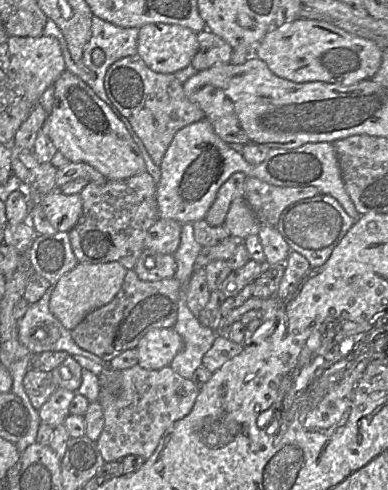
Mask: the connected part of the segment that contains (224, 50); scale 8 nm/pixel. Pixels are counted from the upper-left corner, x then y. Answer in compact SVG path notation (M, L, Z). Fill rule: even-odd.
M206 29L197 33L197 39L199 47L190 67L200 71L231 62L233 48L219 36Z

